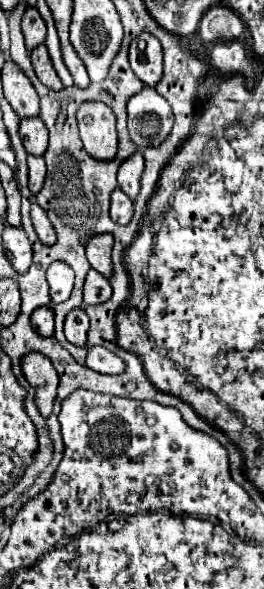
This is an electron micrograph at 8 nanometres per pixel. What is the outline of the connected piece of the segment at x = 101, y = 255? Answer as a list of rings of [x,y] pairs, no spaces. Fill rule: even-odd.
[[[100,233],[100,235],[92,237],[86,245],[88,263],[92,265],[92,269],[96,269],[106,279],[112,277],[112,259],[110,259],[112,243],[114,243],[114,239],[110,233]]]

